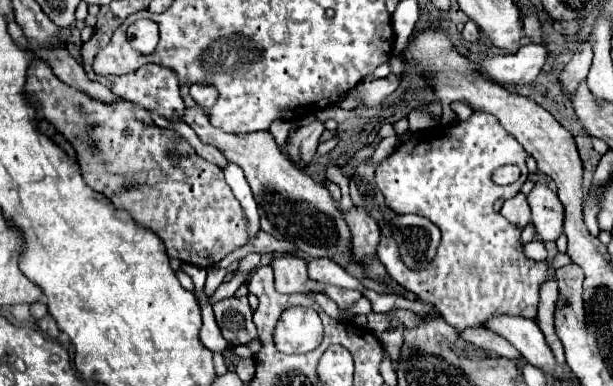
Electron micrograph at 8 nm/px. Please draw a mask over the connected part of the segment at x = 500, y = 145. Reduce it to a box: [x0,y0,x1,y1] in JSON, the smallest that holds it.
[375,112,549,330]

